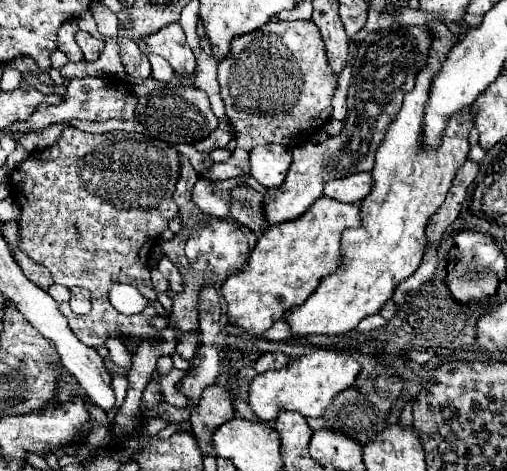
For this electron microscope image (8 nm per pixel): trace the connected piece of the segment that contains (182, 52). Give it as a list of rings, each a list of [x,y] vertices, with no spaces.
[[[172,23],[160,29],[158,33],[140,39],[138,45],[144,51],[144,55],[154,53],[164,57],[172,65],[176,75],[190,75],[196,69],[194,53],[186,43],[186,35],[178,23]]]

